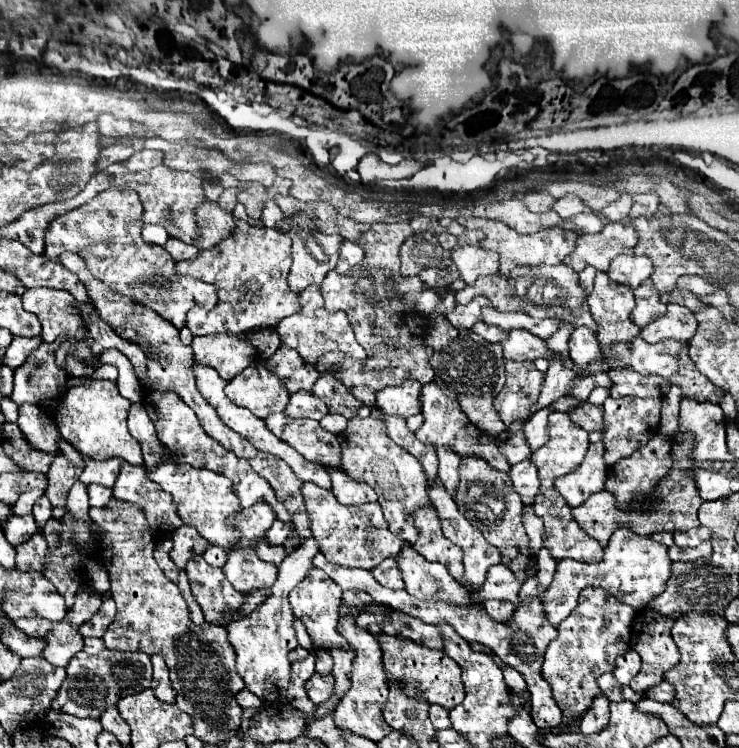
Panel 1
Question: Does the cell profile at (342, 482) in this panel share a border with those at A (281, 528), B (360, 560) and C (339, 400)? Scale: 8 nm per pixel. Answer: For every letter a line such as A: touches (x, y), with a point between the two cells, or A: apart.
A: apart
B: touches (349, 504)
C: apart

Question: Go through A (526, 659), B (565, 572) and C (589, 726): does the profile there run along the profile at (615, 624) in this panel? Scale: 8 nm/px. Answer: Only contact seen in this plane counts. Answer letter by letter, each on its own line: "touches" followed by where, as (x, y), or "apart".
A: touches (548, 681)
B: touches (603, 589)
C: touches (589, 706)

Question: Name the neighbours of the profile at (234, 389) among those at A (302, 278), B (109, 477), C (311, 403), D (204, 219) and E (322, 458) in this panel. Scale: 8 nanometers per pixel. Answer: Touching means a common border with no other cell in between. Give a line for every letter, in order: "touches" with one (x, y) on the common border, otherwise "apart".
A: apart
B: apart
C: touches (287, 403)
D: apart
E: touches (274, 412)

